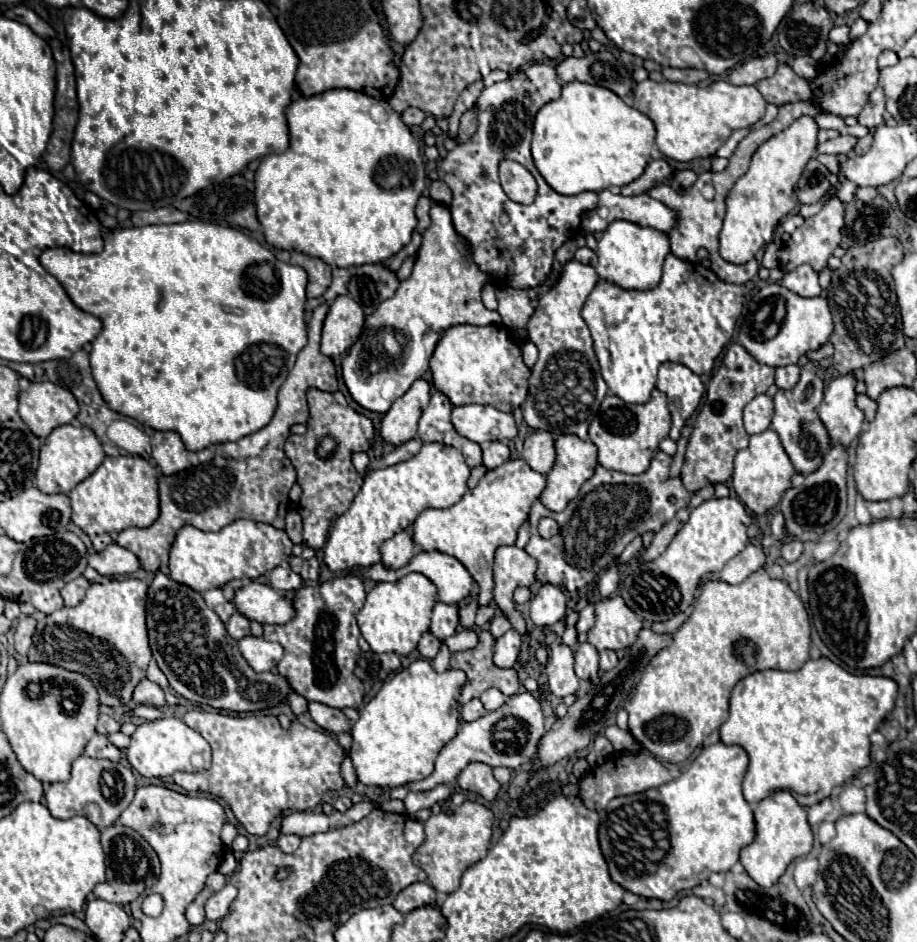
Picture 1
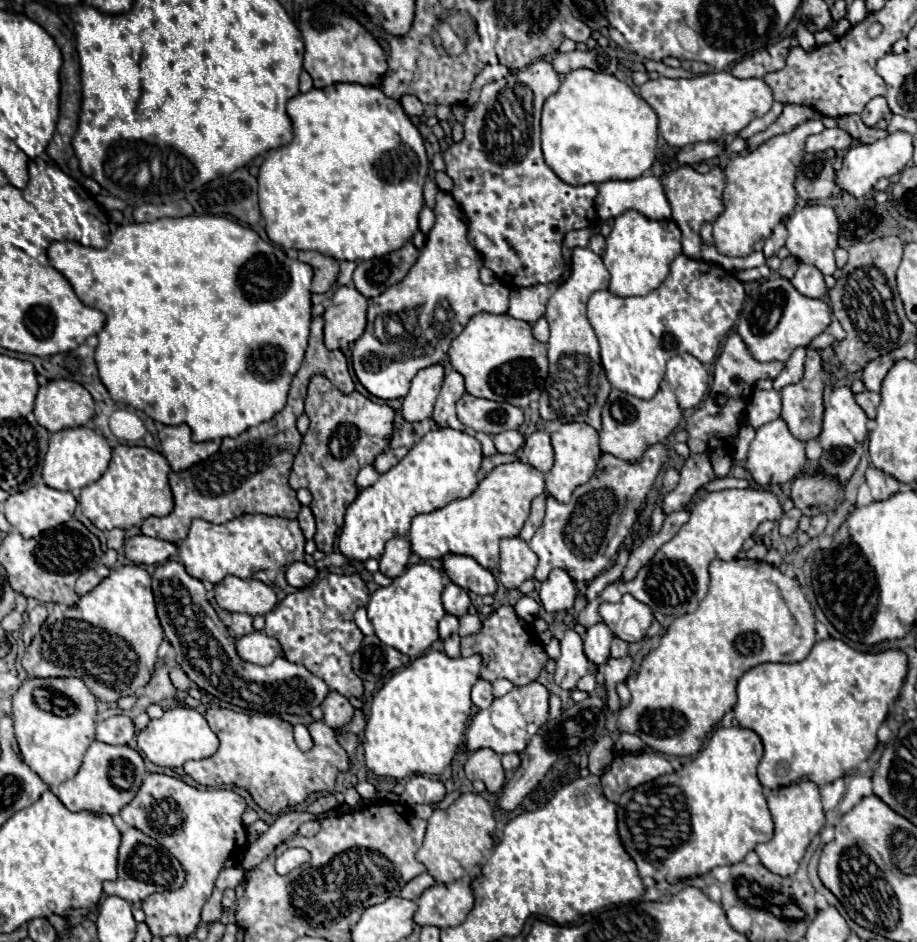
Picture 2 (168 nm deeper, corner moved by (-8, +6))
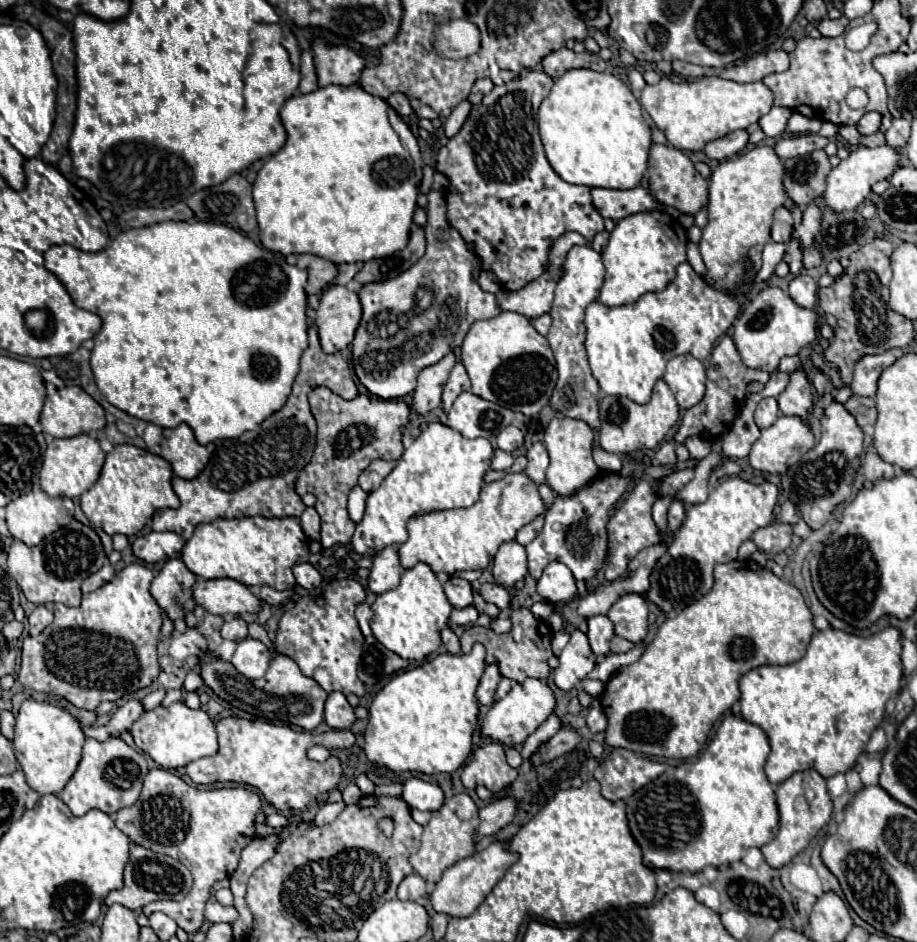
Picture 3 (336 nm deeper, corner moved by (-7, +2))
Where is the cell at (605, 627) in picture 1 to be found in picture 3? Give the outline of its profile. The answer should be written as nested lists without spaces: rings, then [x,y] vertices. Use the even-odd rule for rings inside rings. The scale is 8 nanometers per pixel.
[[[639,594],[621,596],[607,612],[615,624],[615,634],[629,642],[641,642],[647,636],[647,602]]]

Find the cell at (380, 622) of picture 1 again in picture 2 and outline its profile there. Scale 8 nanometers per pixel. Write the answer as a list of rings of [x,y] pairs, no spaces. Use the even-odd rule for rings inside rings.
[[[422,562],[408,566],[406,572],[394,578],[390,586],[378,588],[370,596],[368,604],[368,618],[376,630],[376,636],[384,644],[404,652],[410,658],[418,658],[420,654],[424,654],[432,646],[432,642],[438,640],[438,622],[446,614],[440,600],[444,582],[444,576],[436,568]]]

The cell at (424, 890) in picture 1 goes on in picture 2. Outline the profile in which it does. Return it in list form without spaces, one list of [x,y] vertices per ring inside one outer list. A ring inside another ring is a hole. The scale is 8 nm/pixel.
[[[424,872],[424,874],[420,874],[420,876],[416,876],[416,878],[412,878],[404,888],[402,888],[402,892],[400,892],[400,896],[402,898],[408,898],[408,900],[418,900],[420,898],[420,894],[426,890],[426,888],[430,888],[434,884],[434,878],[428,874],[428,872]]]

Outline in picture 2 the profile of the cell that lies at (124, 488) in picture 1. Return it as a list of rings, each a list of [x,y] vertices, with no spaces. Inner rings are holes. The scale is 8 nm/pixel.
[[[118,444],[112,450],[110,466],[100,476],[100,480],[82,488],[82,512],[100,530],[130,530],[134,526],[140,526],[148,516],[166,516],[174,508],[172,490],[168,486],[168,472],[170,464],[160,452],[146,446]]]

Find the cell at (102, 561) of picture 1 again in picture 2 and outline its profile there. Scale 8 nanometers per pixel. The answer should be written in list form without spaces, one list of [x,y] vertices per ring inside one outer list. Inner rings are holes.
[[[136,534],[126,540],[124,552],[134,564],[160,564],[168,560],[176,552],[176,544],[160,538],[150,538],[144,534]]]

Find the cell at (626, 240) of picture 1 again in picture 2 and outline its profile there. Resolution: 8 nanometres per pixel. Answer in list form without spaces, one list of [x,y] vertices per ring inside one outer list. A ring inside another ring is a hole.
[[[628,210],[614,220],[612,232],[606,238],[602,260],[612,276],[608,290],[620,298],[644,296],[664,282],[670,272],[670,262],[680,254],[680,228],[674,220],[648,220],[640,212]]]

